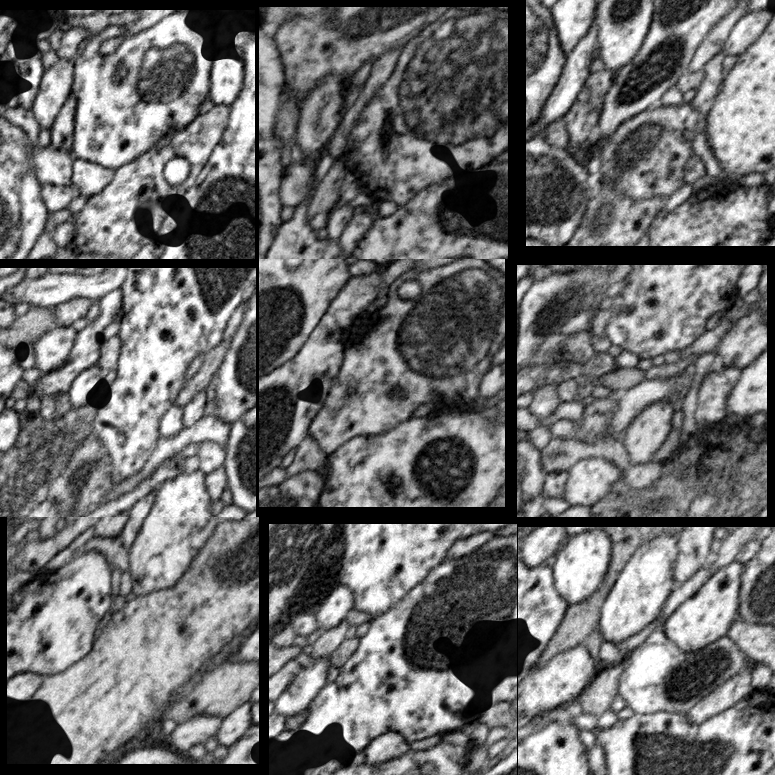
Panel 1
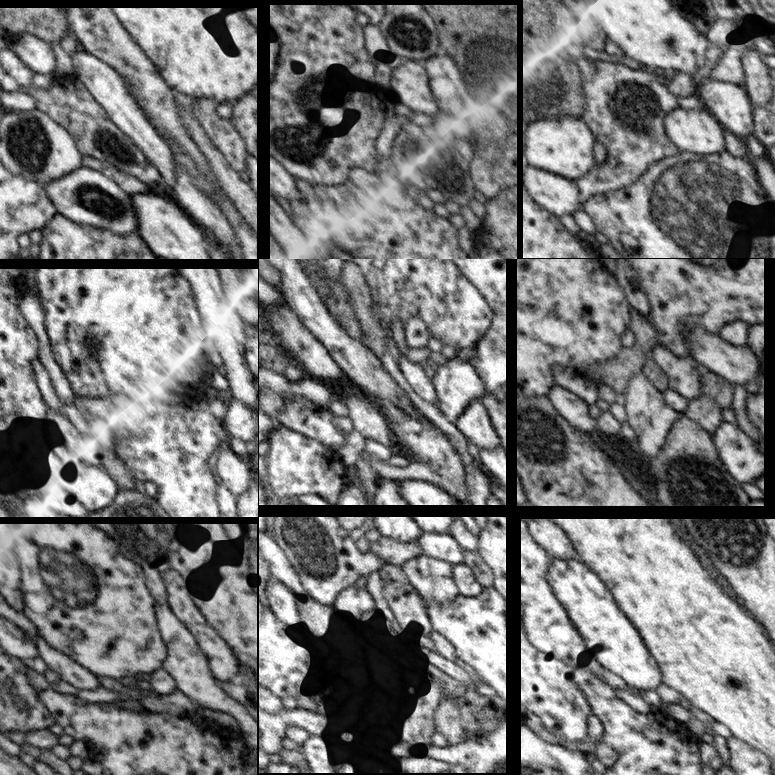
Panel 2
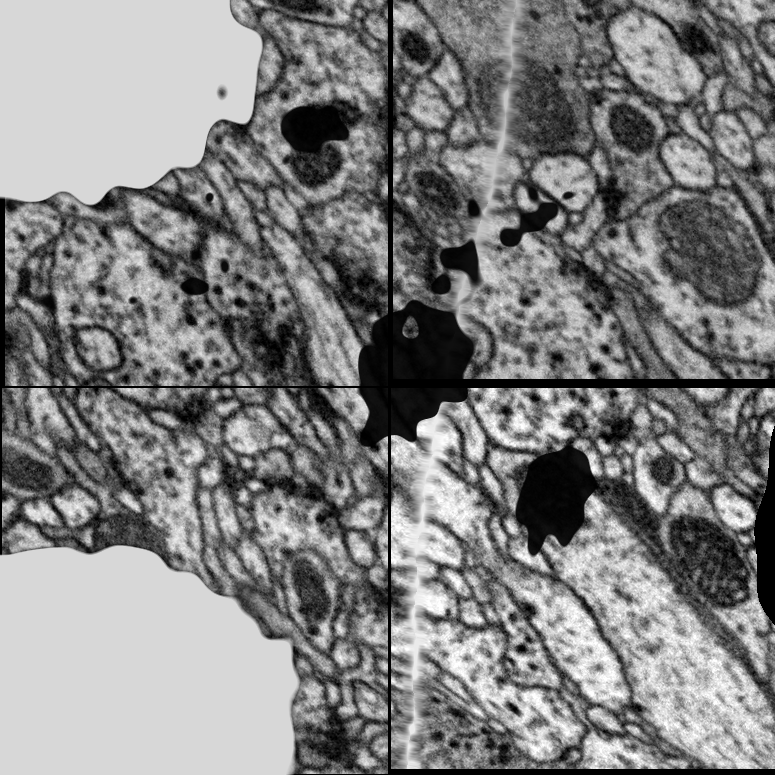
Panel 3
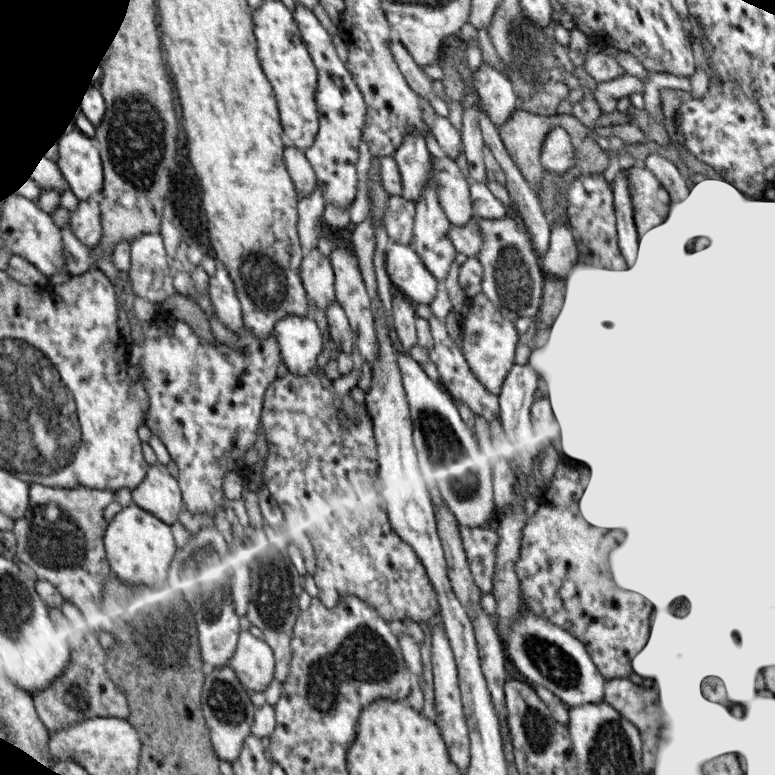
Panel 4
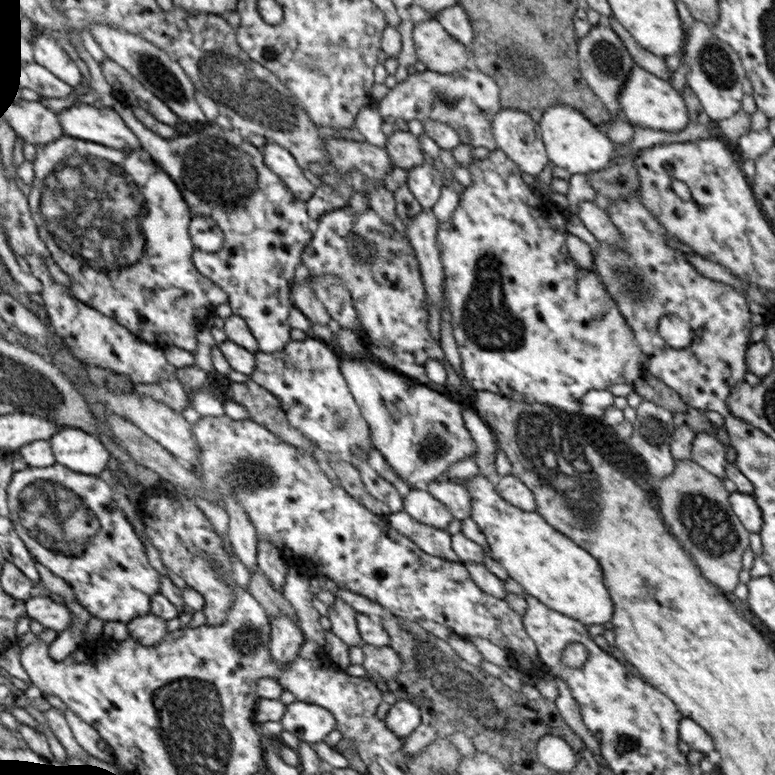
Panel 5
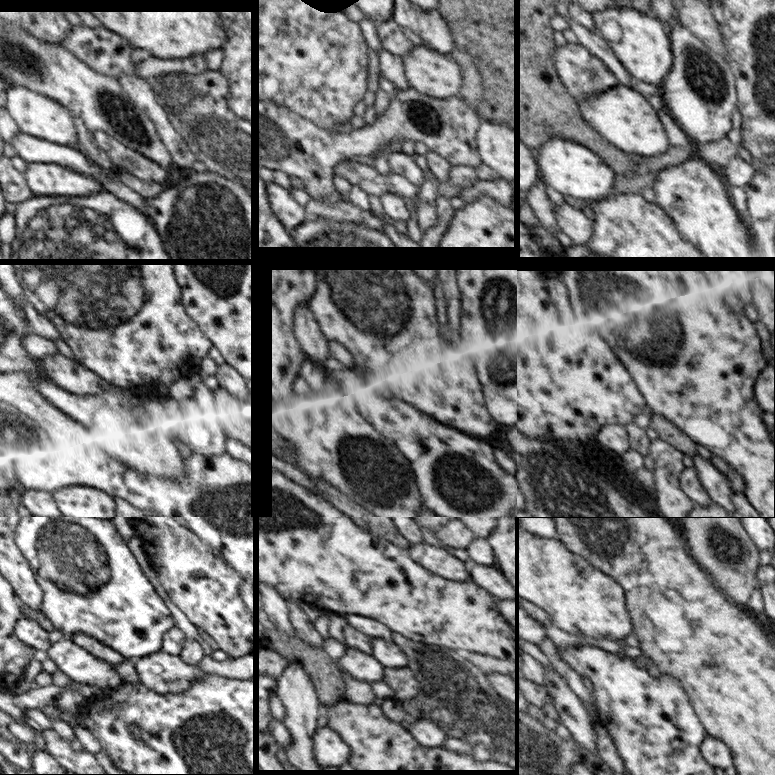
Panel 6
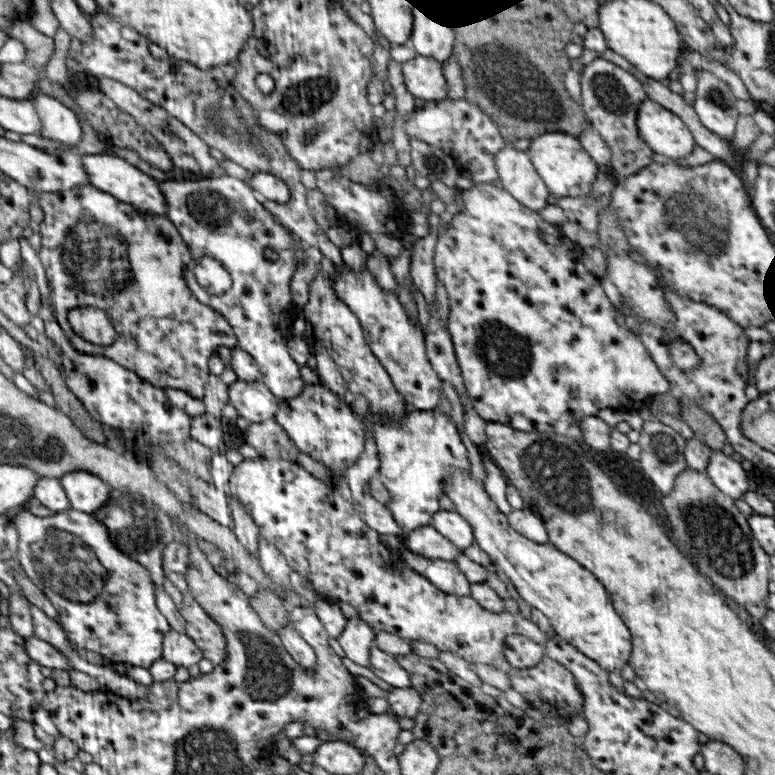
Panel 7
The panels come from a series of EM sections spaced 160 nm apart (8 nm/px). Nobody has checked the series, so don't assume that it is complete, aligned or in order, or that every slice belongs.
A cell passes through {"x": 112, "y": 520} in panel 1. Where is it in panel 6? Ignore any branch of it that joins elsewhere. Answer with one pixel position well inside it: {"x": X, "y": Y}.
{"x": 528, "y": 629}

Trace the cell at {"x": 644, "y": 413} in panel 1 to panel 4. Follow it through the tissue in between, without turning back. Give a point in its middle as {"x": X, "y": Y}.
{"x": 253, "y": 660}

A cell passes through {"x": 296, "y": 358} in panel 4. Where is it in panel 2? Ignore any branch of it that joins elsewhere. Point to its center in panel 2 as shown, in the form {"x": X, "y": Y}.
{"x": 457, "y": 383}

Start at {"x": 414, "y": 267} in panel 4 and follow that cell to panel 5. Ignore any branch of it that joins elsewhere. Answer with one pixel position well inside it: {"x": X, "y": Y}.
{"x": 456, "y": 498}

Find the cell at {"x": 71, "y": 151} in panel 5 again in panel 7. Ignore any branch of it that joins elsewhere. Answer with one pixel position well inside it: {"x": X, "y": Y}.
{"x": 164, "y": 334}

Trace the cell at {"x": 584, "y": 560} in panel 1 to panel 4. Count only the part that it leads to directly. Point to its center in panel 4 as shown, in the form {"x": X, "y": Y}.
{"x": 139, "y": 547}

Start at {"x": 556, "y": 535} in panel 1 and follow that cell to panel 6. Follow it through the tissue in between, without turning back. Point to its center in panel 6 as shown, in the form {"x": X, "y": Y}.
{"x": 571, "y": 220}

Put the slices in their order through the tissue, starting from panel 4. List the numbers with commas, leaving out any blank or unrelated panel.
4, 2, 3, 7, 5, 6, 1

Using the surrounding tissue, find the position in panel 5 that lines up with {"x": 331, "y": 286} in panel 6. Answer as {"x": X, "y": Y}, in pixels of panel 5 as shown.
{"x": 322, "y": 238}

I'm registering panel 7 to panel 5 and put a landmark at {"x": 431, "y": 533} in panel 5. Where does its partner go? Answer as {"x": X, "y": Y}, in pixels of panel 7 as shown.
{"x": 444, "y": 565}

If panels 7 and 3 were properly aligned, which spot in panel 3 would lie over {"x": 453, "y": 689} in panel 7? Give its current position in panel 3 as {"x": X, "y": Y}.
{"x": 441, "y": 709}

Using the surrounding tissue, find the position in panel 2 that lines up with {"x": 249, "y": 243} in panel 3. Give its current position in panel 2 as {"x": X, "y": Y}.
{"x": 234, "y": 228}

